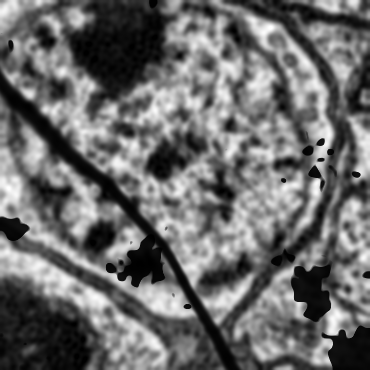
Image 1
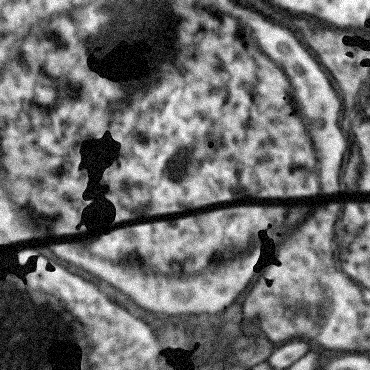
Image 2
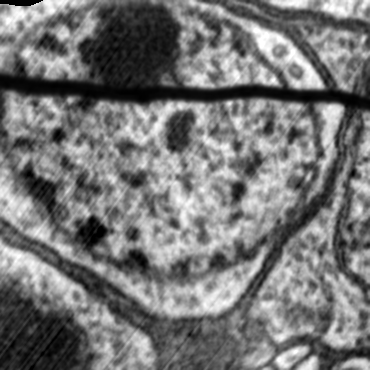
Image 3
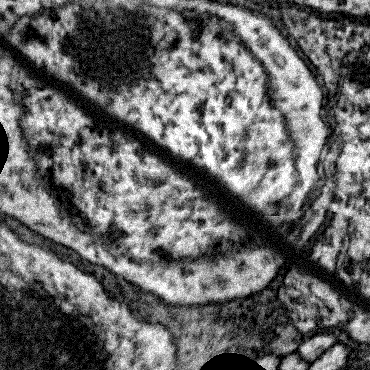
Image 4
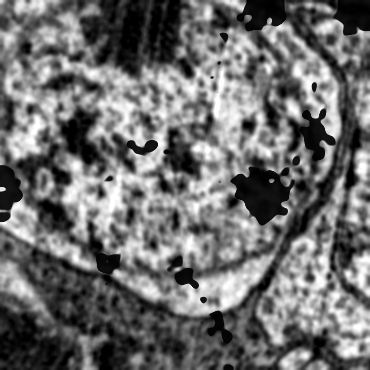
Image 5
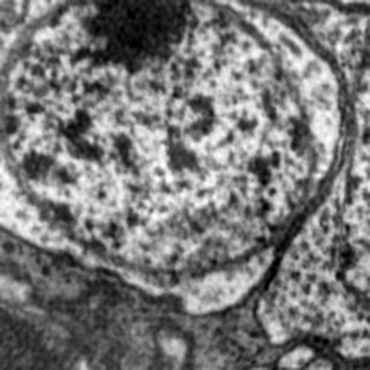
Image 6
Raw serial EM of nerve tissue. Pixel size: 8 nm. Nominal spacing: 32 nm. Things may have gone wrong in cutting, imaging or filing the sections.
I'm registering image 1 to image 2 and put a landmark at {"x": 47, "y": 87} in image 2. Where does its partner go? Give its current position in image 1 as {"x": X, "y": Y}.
{"x": 30, "y": 85}

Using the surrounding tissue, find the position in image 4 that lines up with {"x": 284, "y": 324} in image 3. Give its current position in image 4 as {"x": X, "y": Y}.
{"x": 308, "y": 315}

